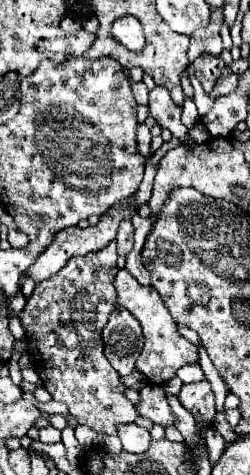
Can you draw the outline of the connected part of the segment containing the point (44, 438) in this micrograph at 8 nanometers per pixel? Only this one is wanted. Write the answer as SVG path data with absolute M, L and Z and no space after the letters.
M52 425L38 429L38 433L40 433L40 441L42 443L56 443L56 441L60 441L60 431L54 429Z

